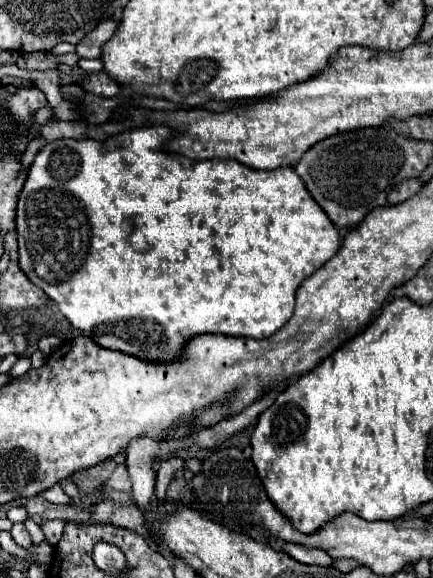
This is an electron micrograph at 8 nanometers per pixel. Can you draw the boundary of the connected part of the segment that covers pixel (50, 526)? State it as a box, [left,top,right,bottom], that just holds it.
[42,521,64,545]

